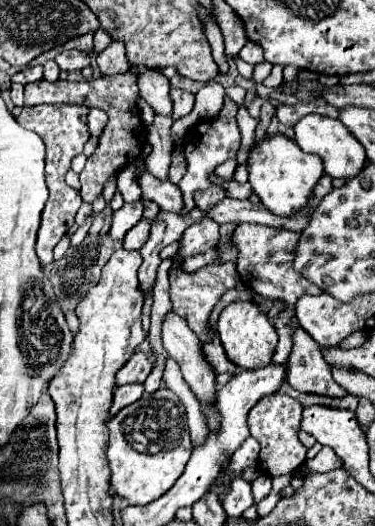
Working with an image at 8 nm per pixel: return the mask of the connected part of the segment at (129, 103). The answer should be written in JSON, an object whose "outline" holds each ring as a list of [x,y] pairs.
{"outline":[[[115,74],[115,76],[101,76],[97,80],[83,80],[83,82],[47,82],[39,80],[25,86],[25,106],[37,106],[37,104],[85,104],[89,108],[101,108],[109,114],[109,122],[99,138],[99,146],[93,152],[93,156],[87,158],[87,166],[81,172],[81,198],[83,202],[93,202],[103,192],[103,184],[111,174],[117,174],[125,164],[135,160],[135,156],[141,154],[145,144],[145,126],[139,118],[137,110],[137,98],[139,88],[135,84],[133,74]]]}

